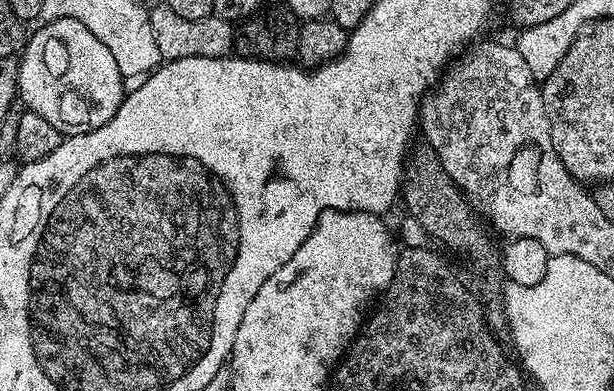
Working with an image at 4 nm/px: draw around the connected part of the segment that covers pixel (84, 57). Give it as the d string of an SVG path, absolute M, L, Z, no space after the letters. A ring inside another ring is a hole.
M71 18L61 20L48 20L36 32L30 33L29 39L23 45L23 51L18 57L19 61L19 90L17 96L24 100L26 111L41 114L41 118L57 126L64 137L76 136L97 130L97 126L105 126L113 114L121 106L124 98L123 75L117 70L117 62L105 42L101 38L89 34L81 22Z

